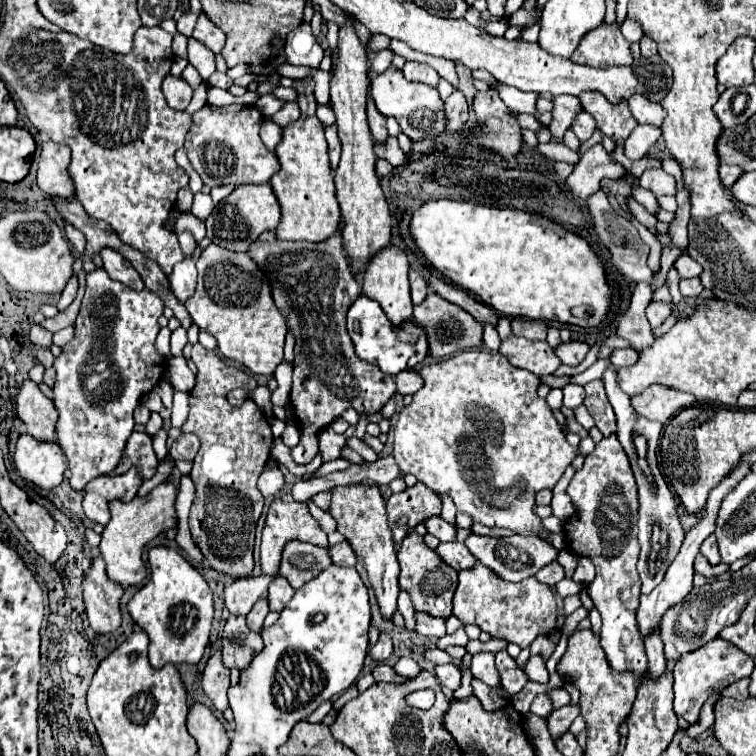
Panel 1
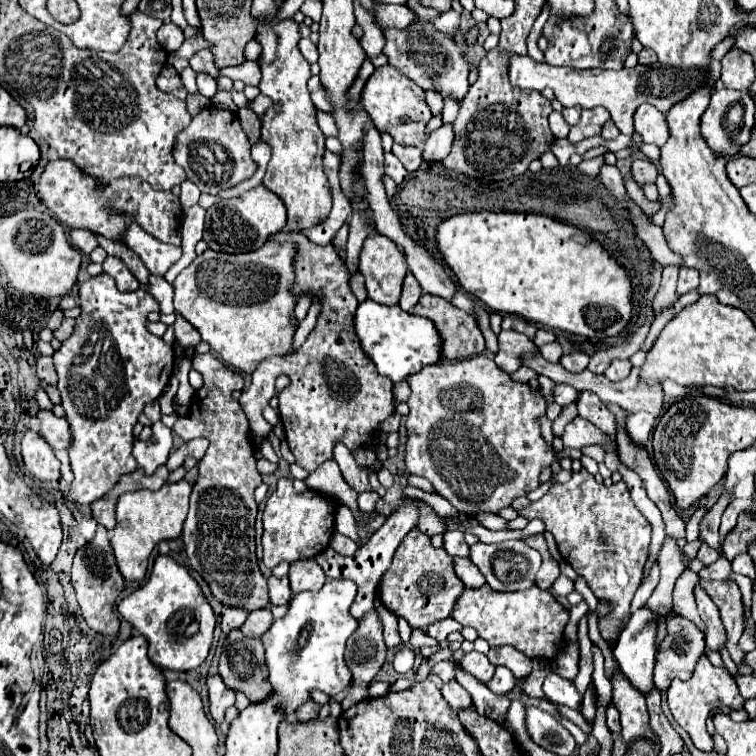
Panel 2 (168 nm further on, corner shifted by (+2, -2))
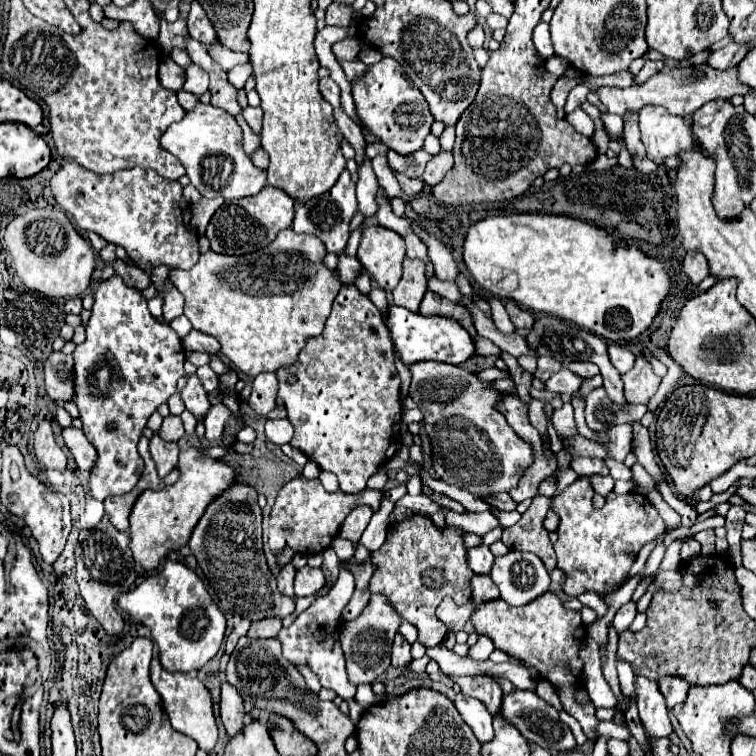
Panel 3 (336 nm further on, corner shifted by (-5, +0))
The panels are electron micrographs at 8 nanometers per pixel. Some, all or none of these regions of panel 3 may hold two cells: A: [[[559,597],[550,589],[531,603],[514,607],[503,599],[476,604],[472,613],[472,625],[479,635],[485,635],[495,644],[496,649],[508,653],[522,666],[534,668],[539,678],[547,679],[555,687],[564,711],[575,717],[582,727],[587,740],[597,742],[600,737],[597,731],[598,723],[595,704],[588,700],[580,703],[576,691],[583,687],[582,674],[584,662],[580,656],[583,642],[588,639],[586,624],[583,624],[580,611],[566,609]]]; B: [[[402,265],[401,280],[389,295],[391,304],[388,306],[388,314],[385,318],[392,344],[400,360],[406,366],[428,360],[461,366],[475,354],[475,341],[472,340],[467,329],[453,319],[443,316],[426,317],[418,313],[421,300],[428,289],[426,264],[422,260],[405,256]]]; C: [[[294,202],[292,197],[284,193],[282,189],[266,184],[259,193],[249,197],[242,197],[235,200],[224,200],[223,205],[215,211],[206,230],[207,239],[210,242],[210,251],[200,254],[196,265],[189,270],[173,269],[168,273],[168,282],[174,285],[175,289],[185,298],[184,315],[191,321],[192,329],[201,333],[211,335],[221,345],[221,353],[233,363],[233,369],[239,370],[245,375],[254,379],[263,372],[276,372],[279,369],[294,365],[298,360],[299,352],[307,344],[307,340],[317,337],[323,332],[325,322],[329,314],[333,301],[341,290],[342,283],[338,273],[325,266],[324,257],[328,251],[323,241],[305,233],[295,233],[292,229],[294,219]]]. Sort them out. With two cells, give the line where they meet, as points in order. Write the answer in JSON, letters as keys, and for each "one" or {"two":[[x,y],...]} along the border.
{"A":"one","B":{"two":[[391,304],[402,306],[417,313]]},"C":{"two":[[291,228],[281,230],[267,246],[252,253],[236,255],[210,250]]}}

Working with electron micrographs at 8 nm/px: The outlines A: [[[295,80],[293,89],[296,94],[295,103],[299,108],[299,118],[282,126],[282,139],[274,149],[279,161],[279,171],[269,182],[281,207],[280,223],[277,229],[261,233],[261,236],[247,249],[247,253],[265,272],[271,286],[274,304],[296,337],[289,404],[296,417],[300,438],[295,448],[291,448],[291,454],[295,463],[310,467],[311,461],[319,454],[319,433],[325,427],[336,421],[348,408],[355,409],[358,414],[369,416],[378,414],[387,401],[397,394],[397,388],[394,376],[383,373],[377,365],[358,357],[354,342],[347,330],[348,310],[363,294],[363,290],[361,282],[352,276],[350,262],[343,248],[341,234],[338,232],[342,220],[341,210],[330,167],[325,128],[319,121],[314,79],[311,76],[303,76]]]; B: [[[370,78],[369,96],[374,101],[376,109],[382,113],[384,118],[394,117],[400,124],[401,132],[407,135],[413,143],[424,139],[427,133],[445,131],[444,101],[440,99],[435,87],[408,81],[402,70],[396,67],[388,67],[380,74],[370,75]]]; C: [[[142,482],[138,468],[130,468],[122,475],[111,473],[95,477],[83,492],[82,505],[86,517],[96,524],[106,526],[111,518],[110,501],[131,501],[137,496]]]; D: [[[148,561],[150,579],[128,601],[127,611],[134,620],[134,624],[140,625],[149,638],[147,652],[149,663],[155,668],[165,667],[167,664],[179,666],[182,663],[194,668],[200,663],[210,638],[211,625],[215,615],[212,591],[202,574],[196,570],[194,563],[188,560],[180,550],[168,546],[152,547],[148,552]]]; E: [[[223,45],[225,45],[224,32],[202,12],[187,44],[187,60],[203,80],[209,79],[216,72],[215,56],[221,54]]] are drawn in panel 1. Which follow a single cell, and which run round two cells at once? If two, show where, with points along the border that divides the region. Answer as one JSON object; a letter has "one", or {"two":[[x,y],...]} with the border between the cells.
{"A":{"two":[[275,230],[275,233],[285,240],[303,239],[311,242],[317,242],[337,232]]},"B":"one","C":"one","D":"one","E":{"two":[[192,38],[201,42],[215,55]]}}

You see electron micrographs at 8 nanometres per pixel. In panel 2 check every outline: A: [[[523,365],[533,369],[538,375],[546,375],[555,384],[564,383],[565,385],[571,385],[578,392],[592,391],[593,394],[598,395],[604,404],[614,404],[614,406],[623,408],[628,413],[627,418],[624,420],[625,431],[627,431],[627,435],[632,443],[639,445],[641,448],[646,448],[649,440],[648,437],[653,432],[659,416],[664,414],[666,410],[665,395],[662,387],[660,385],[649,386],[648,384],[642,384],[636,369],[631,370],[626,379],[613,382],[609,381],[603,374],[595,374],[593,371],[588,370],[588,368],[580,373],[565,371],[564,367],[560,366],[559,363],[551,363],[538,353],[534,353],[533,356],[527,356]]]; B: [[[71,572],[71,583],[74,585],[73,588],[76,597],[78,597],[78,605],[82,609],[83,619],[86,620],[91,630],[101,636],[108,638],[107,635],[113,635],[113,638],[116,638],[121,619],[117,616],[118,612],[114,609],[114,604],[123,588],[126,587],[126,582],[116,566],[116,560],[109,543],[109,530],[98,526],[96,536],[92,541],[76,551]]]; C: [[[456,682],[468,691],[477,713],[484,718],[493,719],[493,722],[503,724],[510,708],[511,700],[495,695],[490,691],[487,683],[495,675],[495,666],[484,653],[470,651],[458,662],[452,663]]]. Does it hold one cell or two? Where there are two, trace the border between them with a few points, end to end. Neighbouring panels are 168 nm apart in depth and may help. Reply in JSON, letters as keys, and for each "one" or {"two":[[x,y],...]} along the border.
{"A":{"two":[[628,414],[644,411],[648,412],[656,420]]},"B":"one","C":{"two":[[459,662],[463,669],[480,678],[486,684]]}}

